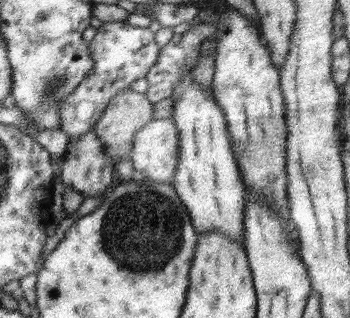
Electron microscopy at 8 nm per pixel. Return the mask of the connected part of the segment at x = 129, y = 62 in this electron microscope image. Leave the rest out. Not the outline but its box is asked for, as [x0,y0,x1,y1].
[58,20,161,138]

